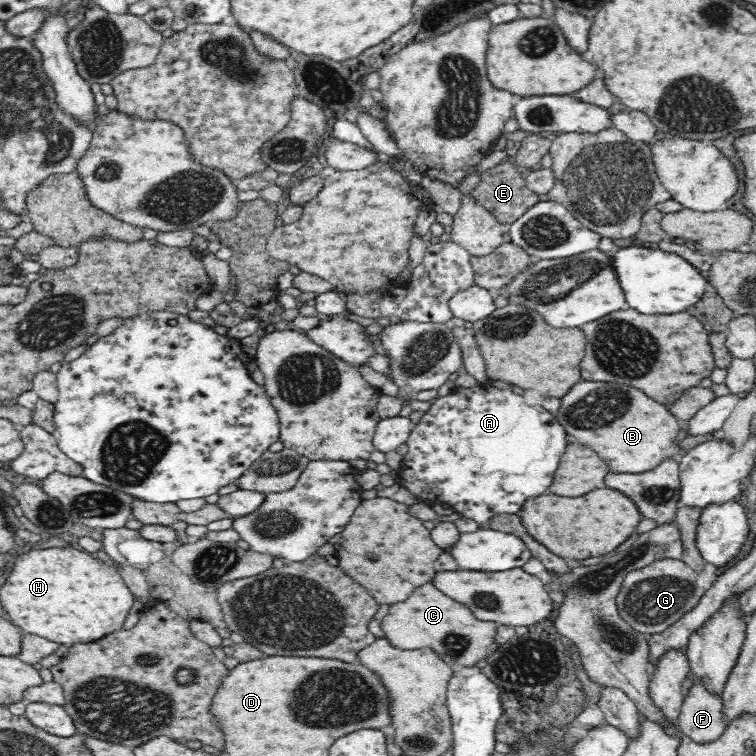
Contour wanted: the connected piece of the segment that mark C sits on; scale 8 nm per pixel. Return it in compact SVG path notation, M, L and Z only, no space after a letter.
M430 582L415 588L410 598L390 605L387 615L380 621L392 647L402 650L430 648L453 670L474 667L491 652L489 648L494 643L497 625L476 620L466 605L446 596Z

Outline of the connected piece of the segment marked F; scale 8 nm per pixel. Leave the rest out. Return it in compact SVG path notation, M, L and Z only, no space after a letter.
M699 676L694 678L692 688L688 688L685 694L678 719L679 728L685 736L707 744L722 735L730 720L723 713L721 694L708 690Z

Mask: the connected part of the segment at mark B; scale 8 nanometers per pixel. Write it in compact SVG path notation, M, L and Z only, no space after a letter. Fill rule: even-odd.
M582 380L562 397L561 408L555 416L566 433L596 450L612 472L640 474L669 458L668 449L676 443L676 434L683 424L670 413L668 406L632 386L600 382ZM606 406L614 412L608 412Z

